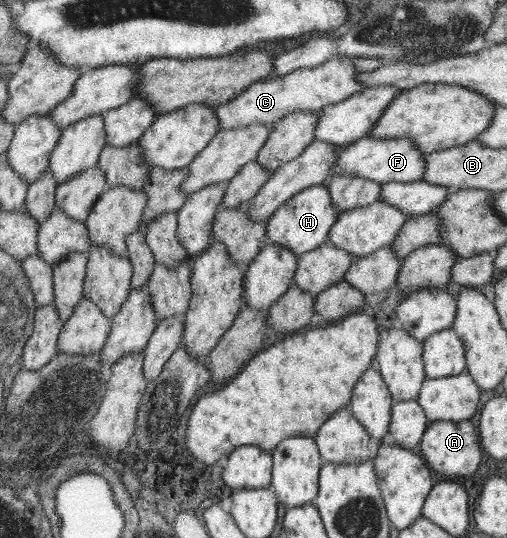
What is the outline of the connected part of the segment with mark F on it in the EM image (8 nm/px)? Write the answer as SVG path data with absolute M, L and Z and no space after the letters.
M368 138L358 140L355 143L350 143L348 146L342 146L339 151L339 158L336 161L336 166L333 168L333 174L329 176L328 181L334 175L354 175L356 178L364 177L368 180L373 180L382 183L412 183L423 180L423 174L427 170L425 163L426 153L423 153L412 140L376 140L376 138Z

